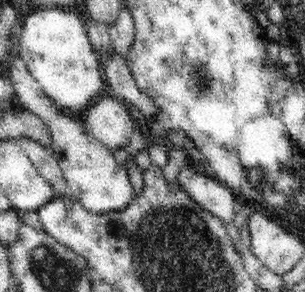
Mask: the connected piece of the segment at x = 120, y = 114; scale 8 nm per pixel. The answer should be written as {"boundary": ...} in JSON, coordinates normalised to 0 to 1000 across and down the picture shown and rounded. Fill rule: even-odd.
{"boundary":[[[348,315],[295,360],[269,404],[285,414],[305,476],[361,517],[397,514],[426,493],[446,435],[420,370],[407,342]]]}

